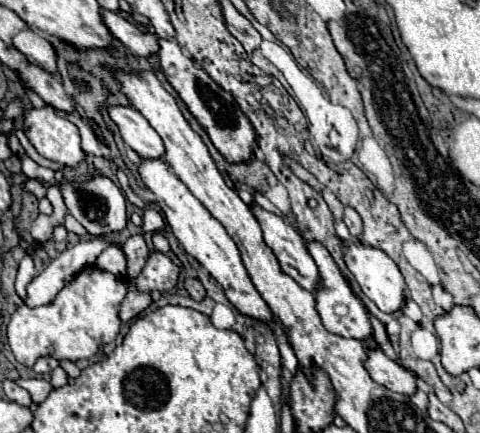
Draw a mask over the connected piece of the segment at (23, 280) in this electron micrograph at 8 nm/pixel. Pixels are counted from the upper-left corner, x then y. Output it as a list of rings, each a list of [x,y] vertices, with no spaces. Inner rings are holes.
[[[26,253],[24,259],[22,259],[22,263],[20,263],[18,277],[16,277],[16,291],[18,291],[18,295],[22,299],[26,297],[26,285],[32,281],[32,277],[34,277],[34,263],[32,263],[30,253]]]

